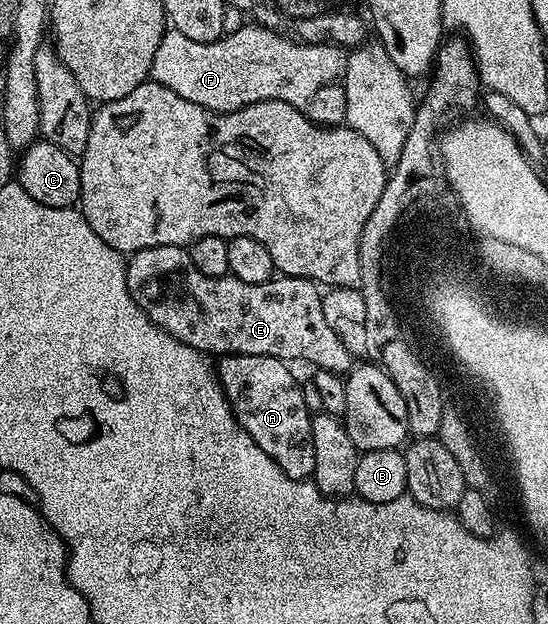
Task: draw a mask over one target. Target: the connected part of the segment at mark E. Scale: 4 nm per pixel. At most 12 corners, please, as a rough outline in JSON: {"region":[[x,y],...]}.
{"region":[[179,245],[126,261],[134,303],[205,355],[347,374],[321,286],[202,275]]}

